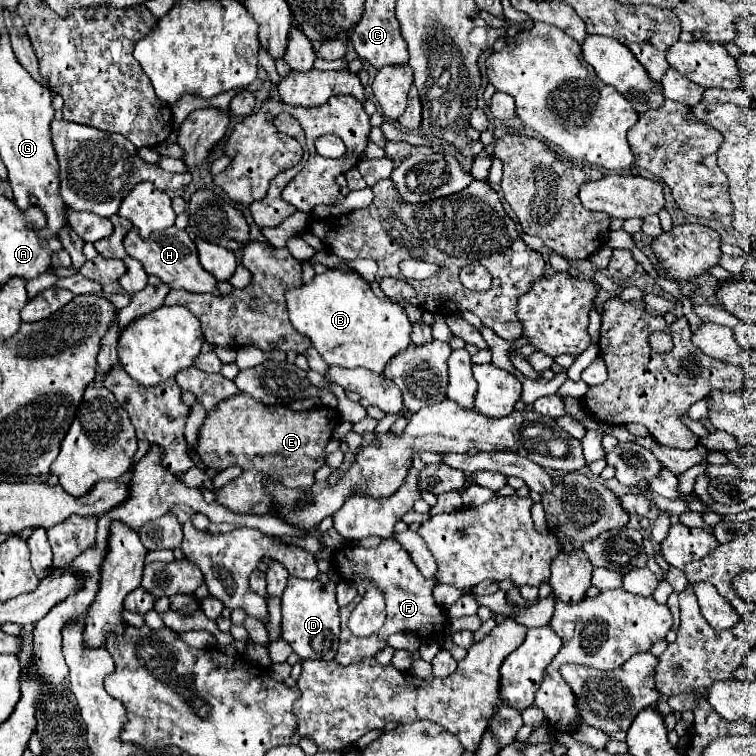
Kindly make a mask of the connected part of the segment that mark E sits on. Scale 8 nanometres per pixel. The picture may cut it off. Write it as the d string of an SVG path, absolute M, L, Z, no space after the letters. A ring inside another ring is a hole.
M243 392L223 400L205 416L197 432L197 454L207 468L225 470L227 466L241 466L245 472L219 488L217 502L233 512L273 514L273 502L263 490L263 478L273 478L289 488L311 488L315 472L325 464L323 450L339 420L339 412L329 406L295 412L279 404L257 404L257 400Z

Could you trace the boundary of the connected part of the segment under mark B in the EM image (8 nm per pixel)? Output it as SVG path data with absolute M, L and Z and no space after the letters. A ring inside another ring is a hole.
M329 268L323 274L315 274L309 284L287 290L285 300L291 314L291 324L297 332L305 334L311 340L311 344L317 348L317 352L329 366L363 366L373 372L383 372L387 362L411 344L411 322L405 314L405 308L399 302L377 298L371 286L355 270Z

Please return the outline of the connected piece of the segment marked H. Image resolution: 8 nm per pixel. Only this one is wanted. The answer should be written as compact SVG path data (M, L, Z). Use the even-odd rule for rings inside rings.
M177 226L167 228L165 232L153 232L153 236L149 236L149 240L143 240L139 236L139 232L135 228L131 228L125 234L123 246L127 250L127 254L135 260L139 260L145 268L147 274L155 274L161 278L161 282L165 282L167 286L175 288L175 290L187 290L187 292L209 292L219 296L217 292L217 280L213 276L209 276L209 272L205 272L199 264L197 258L197 248L193 244L193 240L185 234L185 230L179 230Z

